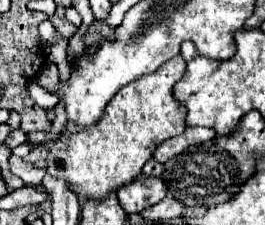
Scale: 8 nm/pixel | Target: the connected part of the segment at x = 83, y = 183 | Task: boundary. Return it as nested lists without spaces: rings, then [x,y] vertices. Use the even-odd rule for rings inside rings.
[[[182,57],[170,59],[152,75],[140,77],[120,89],[98,123],[80,127],[80,131],[76,131],[72,123],[66,123],[54,139],[36,145],[24,159],[58,179],[66,179],[78,197],[102,199],[136,179],[154,149],[186,129],[186,107],[172,95],[172,87],[184,77],[184,71],[186,61]]]

